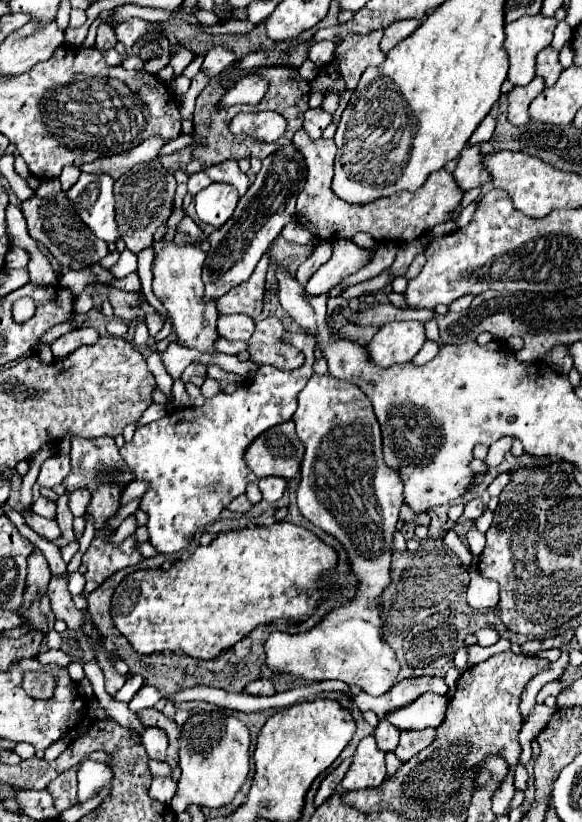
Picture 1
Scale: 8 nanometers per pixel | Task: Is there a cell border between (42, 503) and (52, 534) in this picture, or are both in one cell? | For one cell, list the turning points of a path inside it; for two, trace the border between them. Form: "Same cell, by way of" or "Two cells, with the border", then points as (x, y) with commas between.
Two cells, with the border (32, 513), (42, 516), (44, 517), (44, 519), (56, 520)

